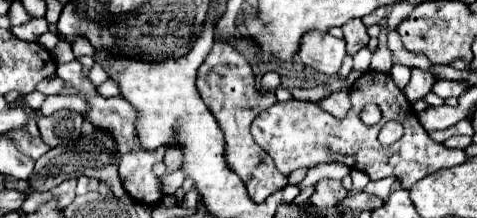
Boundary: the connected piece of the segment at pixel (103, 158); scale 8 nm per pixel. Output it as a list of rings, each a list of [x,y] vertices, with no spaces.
[[[95,127],[95,131],[91,135],[81,135],[75,143],[71,143],[67,147],[53,147],[49,153],[39,157],[35,161],[35,169],[33,169],[29,183],[35,191],[51,191],[53,187],[57,187],[59,183],[63,183],[67,179],[85,175],[85,177],[95,177],[99,181],[105,181],[115,197],[123,197],[125,189],[119,181],[117,165],[119,165],[119,149],[115,145],[115,139],[105,129]]]

